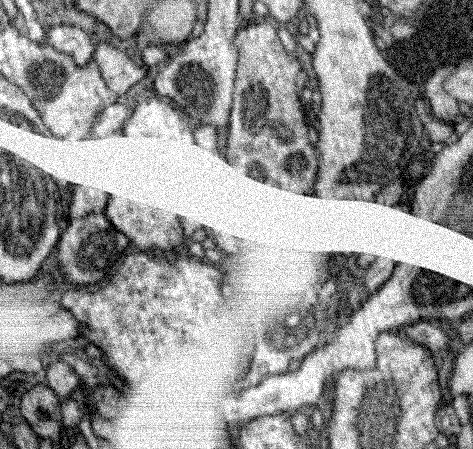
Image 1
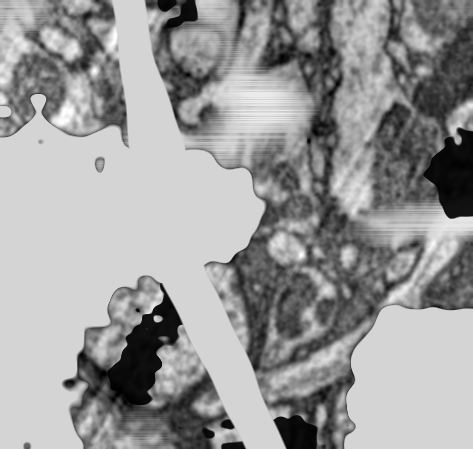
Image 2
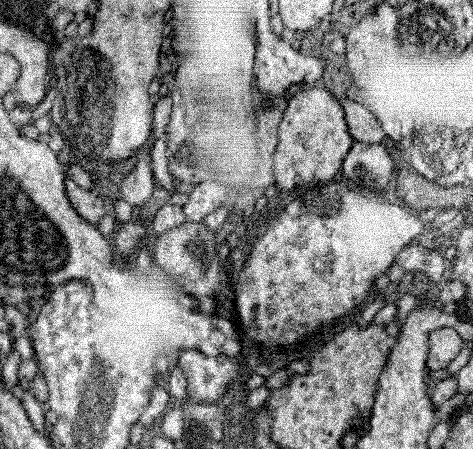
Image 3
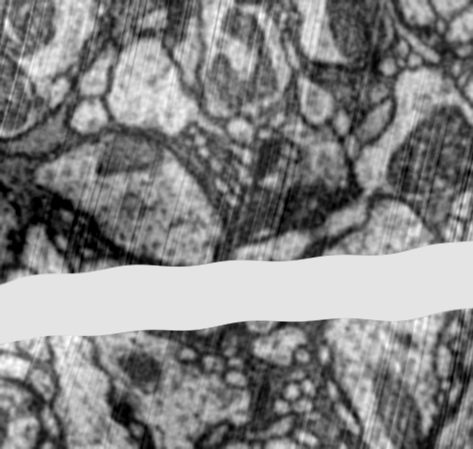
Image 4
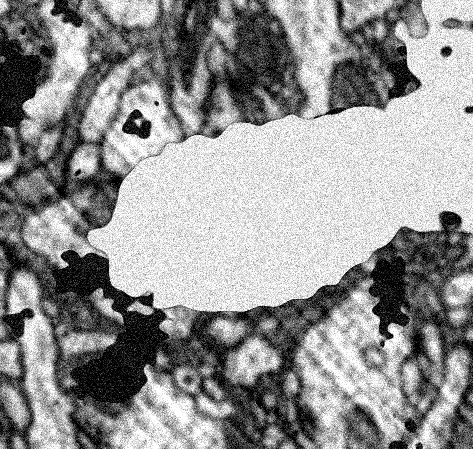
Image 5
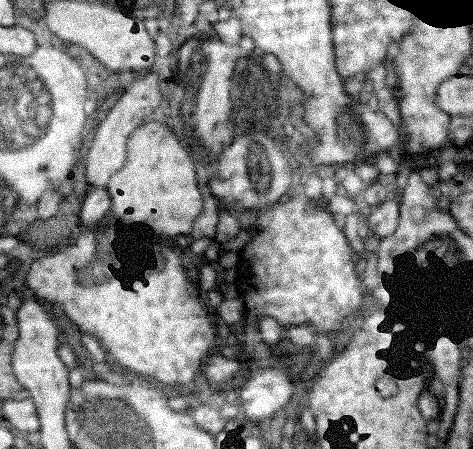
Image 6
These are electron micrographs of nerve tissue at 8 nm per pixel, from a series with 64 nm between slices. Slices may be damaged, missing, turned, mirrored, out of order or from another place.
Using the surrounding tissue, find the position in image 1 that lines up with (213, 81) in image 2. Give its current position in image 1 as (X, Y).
(192, 42)

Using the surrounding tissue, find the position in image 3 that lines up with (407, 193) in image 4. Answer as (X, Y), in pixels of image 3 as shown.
(54, 277)

